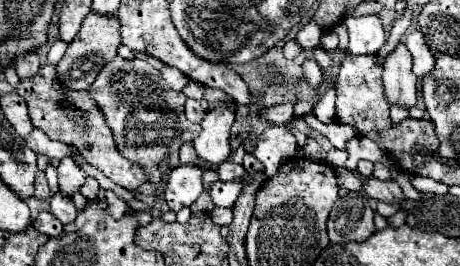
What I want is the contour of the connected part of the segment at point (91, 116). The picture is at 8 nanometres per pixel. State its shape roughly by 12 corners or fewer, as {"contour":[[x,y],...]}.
{"contour":[[55,66],[21,80],[35,128],[75,146],[115,184],[147,182],[119,154],[87,90],[67,90]]}

